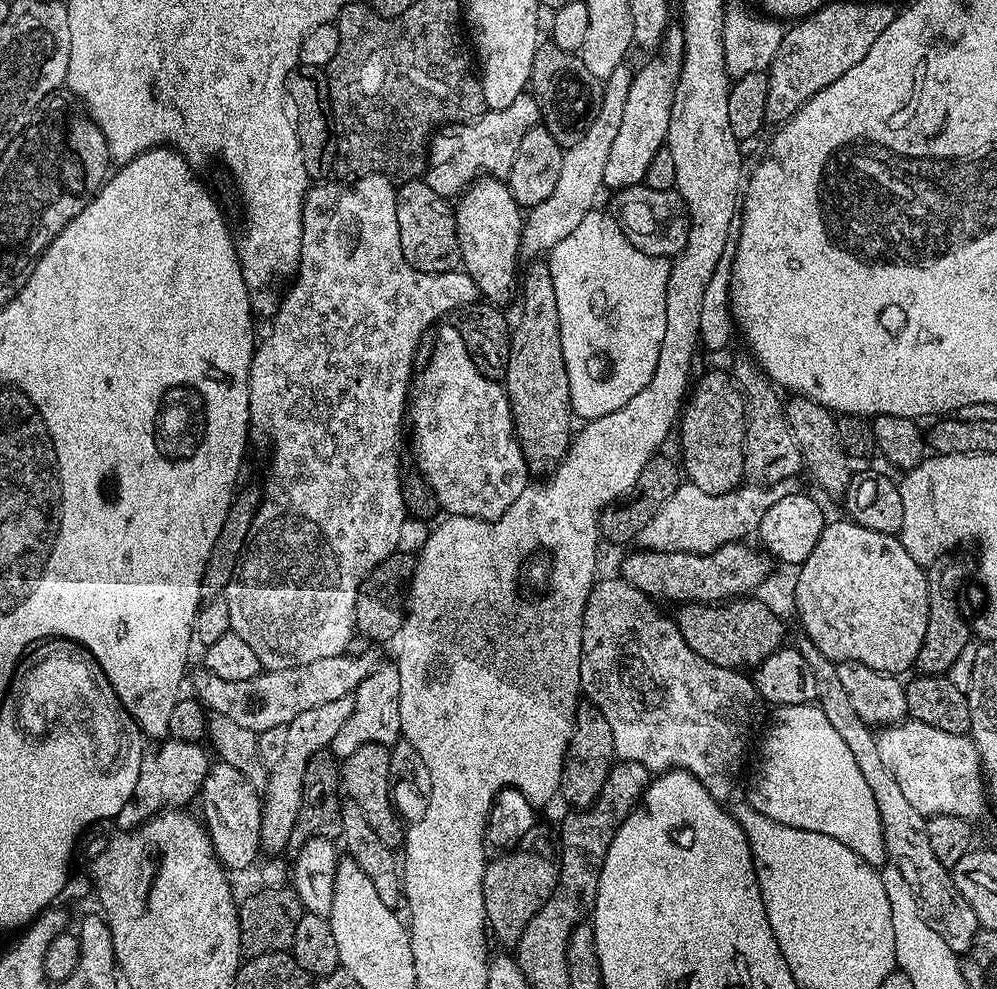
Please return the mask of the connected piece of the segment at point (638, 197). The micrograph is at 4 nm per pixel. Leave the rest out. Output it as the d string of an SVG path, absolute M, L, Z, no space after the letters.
M643 183L621 188L615 193L616 204L620 207L618 223L626 238L642 254L674 258L683 252L688 240L688 213L680 195L674 190L650 190Z

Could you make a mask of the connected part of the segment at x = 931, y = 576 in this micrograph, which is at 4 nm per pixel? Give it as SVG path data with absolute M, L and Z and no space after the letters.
M956 554L938 557L933 564L927 565L928 577L928 617L926 618L926 638L922 638L922 650L918 654L915 667L925 676L947 674L950 666L958 659L958 654L970 646L970 624L960 613L960 604L956 601L956 591L960 588L960 579L964 576L964 564Z

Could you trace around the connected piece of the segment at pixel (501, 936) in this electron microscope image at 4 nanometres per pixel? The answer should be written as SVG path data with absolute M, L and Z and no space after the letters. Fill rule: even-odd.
M512 850L500 854L497 860L489 859L484 866L482 894L484 895L484 919L494 933L494 940L500 944L515 946L520 943L524 927L530 918L550 898L556 889L558 868L544 856L536 852ZM496 931L496 936L495 932Z

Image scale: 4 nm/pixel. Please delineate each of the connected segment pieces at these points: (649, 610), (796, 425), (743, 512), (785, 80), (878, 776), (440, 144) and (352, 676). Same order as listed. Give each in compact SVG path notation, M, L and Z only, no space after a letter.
M613 578L613 580L597 579L590 590L590 596L586 598L584 607L584 621L582 622L582 658L580 659L580 690L586 697L587 703L596 707L606 718L613 734L613 750L620 760L630 762L642 762L649 773L659 774L679 770L689 772L706 788L708 793L721 802L727 801L731 794L732 787L736 784L736 775L744 764L744 751L748 748L748 731L752 728L752 715L756 712L758 705L758 693L751 675L743 676L743 671L735 668L723 668L720 664L714 663L698 655L682 638L679 623L668 616L663 616L656 609L657 601L647 593L636 588L633 584L627 584L625 580Z
M793 395L791 399L792 401L788 400L784 404L784 418L793 438L799 444L803 467L812 471L818 487L825 488L832 496L843 497L854 479L854 473L850 458L844 453L844 447L838 438L836 416L818 402L804 396Z
M789 478L767 487L739 486L724 494L710 494L697 484L681 483L642 526L639 547L650 552L713 552L723 544L743 541L759 529L766 510L770 510L778 498L794 496L801 491L798 481Z
M830 2L825 8L797 19L793 28L785 31L778 46L778 54L766 69L768 89L764 119L769 125L779 126L792 119L796 111L814 94L818 94L830 82L838 82L850 66L858 66L866 58L870 46L878 42L878 34L894 22L897 9L888 4L836 4Z
M807 638L801 639L798 647L802 658L806 658L810 666L810 674L814 674L815 703L822 714L826 714L826 722L830 722L830 726L834 726L835 732L842 737L842 742L846 742L850 754L854 754L854 762L858 762L858 770L862 770L862 778L866 778L870 790L874 790L874 802L878 802L878 814L882 818L882 834L889 857L896 868L902 870L902 878L910 882L914 898L918 898L918 906L926 922L934 930L938 930L938 934L942 934L942 942L946 942L946 946L950 946L954 953L967 953L981 931L980 923L974 910L970 910L970 902L966 902L966 898L958 894L958 886L954 886L951 871L942 866L934 850L930 850L930 834L926 834L927 819L918 814L914 806L910 806L910 801L902 794L898 782L894 782L894 774L886 770L886 765L878 755L876 735L865 720L858 718L858 710L854 710L846 690L842 690L836 664L824 657L818 646L811 644Z
M525 91L506 108L483 112L473 121L453 125L452 133L440 132L433 138L428 152L428 168L422 178L436 194L450 200L481 175L507 177L521 134L527 128L535 127L539 120L536 99Z
M370 651L362 657L348 657L345 655L334 658L318 658L318 662L306 662L306 666L290 666L286 670L270 672L261 670L254 678L246 678L246 682L226 682L218 678L212 672L199 670L191 673L190 684L196 687L195 695L198 697L205 709L211 710L217 716L225 716L233 722L238 722L238 726L246 726L246 730L254 730L257 734L272 729L273 726L286 726L298 718L298 714L305 710L314 710L314 706L323 706L326 702L334 702L343 696L351 696L356 691L356 687L375 670L378 657L375 651Z

